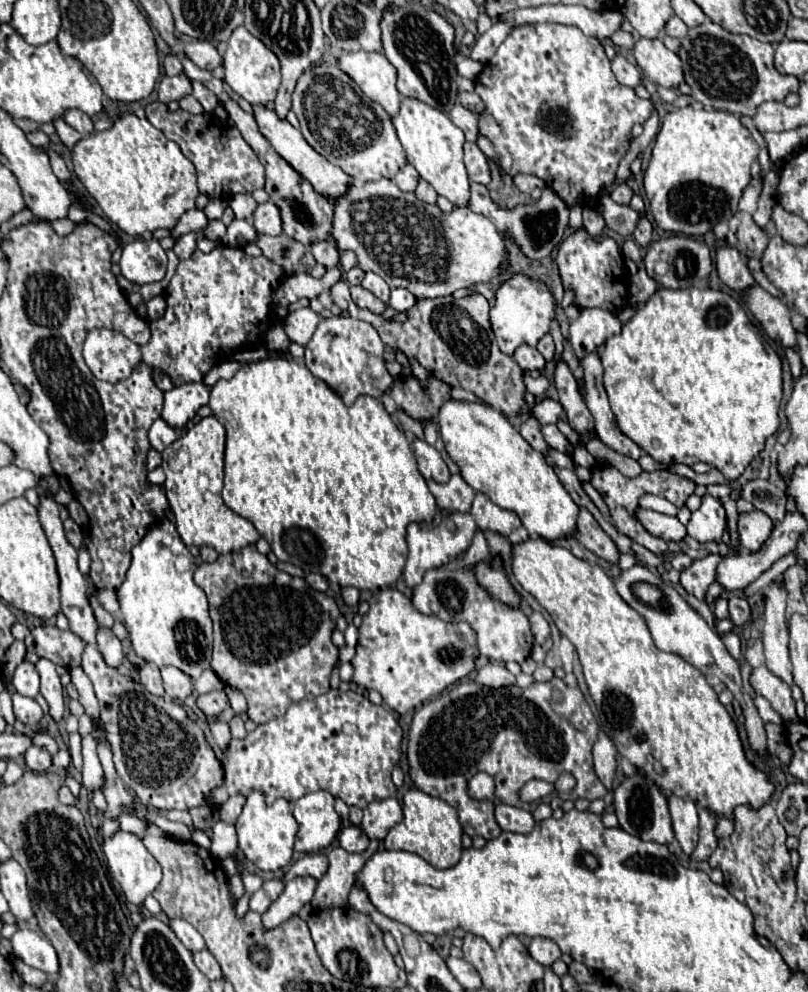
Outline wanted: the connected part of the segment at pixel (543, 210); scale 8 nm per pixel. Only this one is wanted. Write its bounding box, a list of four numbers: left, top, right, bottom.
[468,183,568,259]

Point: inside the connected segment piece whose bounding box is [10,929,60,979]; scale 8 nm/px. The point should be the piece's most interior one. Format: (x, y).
(36, 951)

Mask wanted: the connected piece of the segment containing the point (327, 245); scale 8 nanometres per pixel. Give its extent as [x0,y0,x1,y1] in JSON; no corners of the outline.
[312,239,340,269]

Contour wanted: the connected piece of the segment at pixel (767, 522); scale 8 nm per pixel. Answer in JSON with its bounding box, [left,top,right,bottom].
[738,511,772,551]

